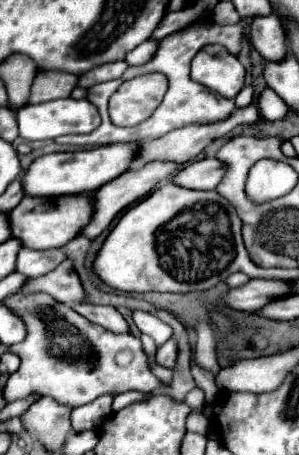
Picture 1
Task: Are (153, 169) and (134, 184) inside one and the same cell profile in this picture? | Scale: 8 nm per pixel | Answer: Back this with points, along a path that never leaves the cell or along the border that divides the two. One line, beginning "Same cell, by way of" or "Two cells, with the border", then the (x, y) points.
Same cell, by way of (143, 179)

